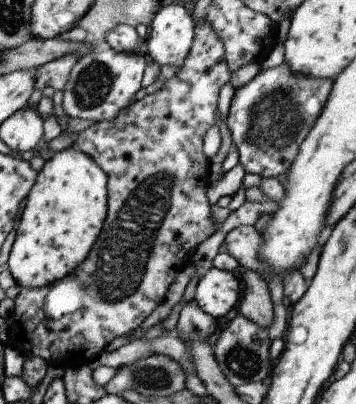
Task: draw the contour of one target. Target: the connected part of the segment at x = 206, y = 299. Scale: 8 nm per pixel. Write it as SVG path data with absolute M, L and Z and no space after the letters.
M211 267L197 281L193 301L203 313L217 319L236 306L240 291L241 282L237 273Z

